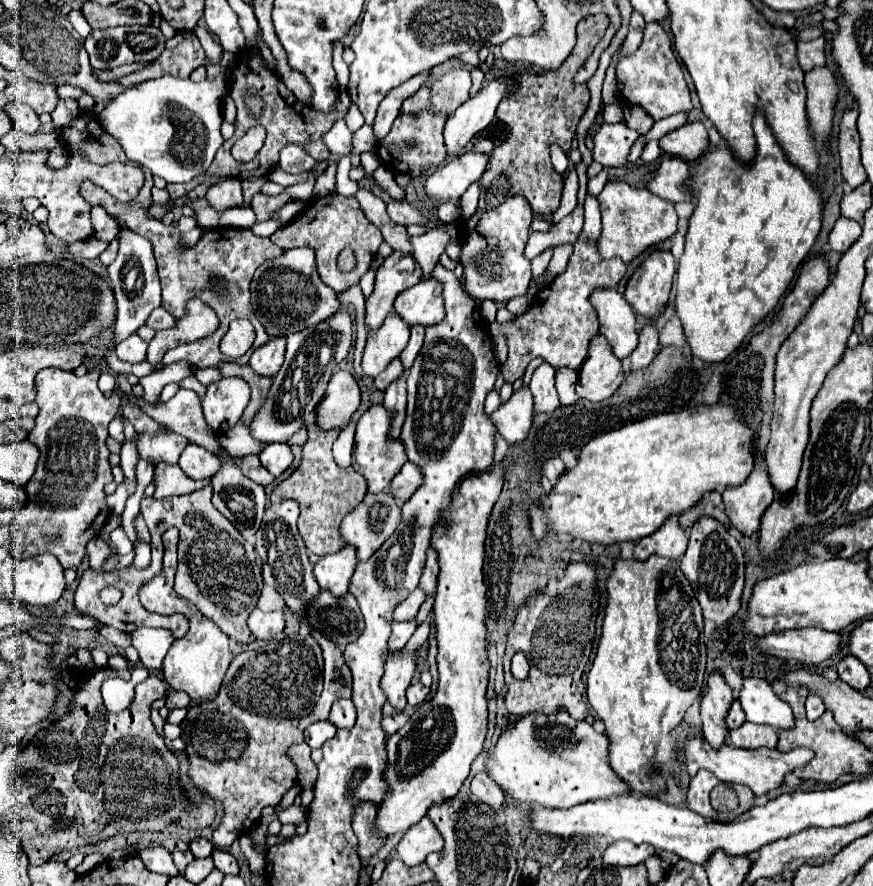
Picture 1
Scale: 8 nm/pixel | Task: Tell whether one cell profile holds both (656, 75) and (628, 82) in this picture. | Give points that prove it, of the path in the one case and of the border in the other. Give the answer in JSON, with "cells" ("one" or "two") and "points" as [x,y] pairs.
{"cells":"one","points":[[642,79]]}

